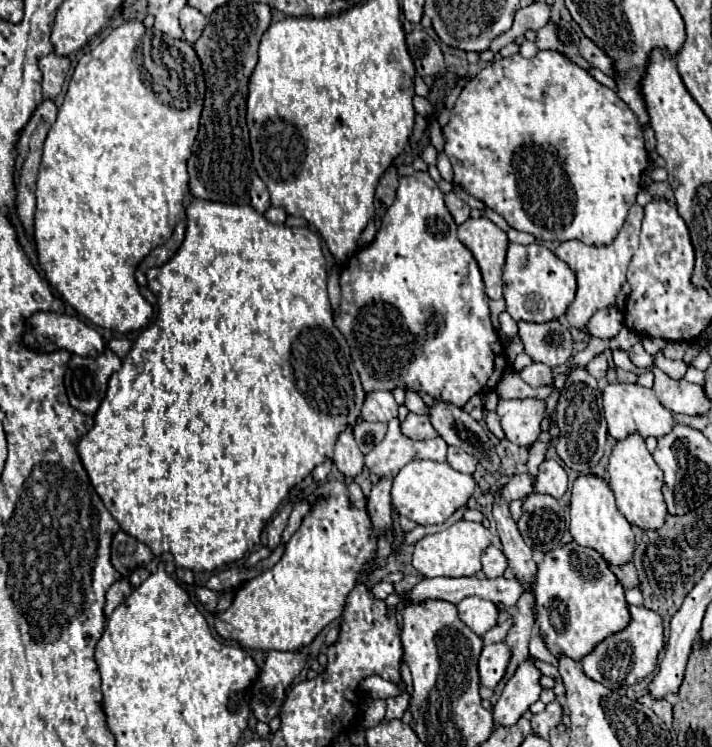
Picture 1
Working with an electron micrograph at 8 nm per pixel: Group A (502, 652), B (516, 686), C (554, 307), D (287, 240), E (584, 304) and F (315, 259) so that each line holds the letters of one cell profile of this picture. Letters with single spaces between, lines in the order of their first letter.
A
B
C
D F
E

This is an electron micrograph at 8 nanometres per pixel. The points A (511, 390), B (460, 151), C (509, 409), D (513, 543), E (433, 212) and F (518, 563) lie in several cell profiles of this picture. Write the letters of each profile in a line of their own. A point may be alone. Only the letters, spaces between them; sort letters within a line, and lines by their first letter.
A
B
C
D F
E

